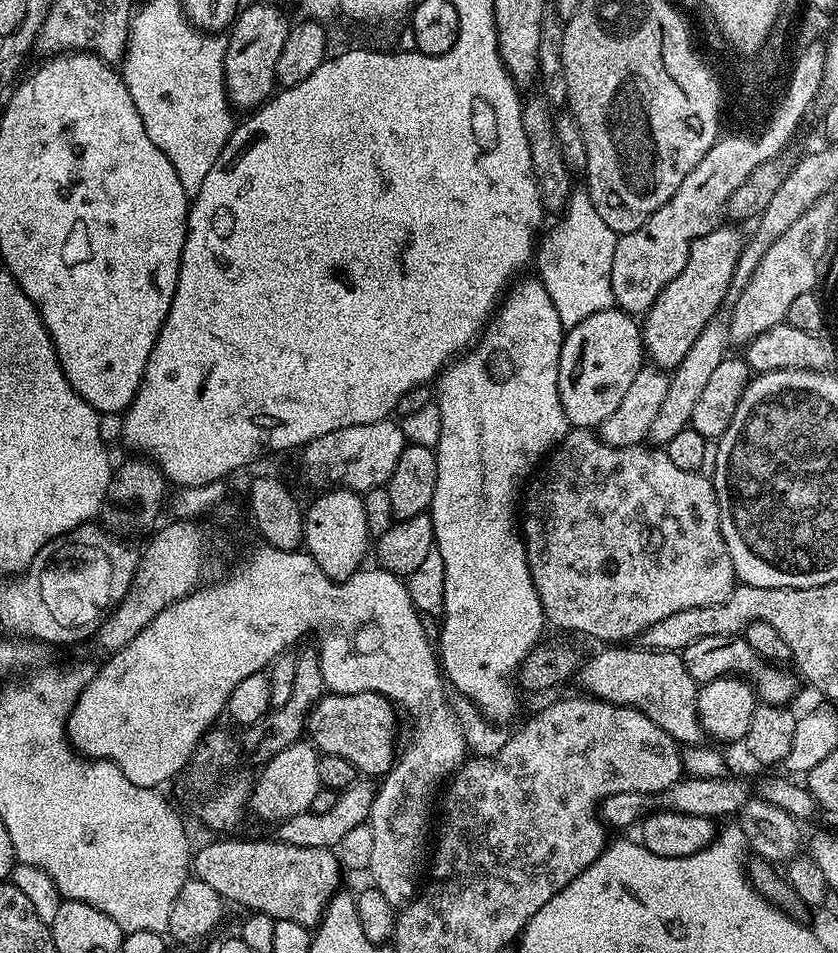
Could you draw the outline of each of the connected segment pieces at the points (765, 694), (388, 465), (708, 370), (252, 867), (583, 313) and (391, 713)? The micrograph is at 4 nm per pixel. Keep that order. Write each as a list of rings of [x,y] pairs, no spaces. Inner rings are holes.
[[[743,635],[698,638],[698,642],[682,649],[682,655],[686,670],[690,670],[690,678],[694,678],[697,685],[708,684],[723,676],[739,676],[750,681],[756,690],[757,697],[765,704],[784,706],[792,702],[788,700],[792,700],[796,696],[797,677],[783,672],[780,669],[783,667],[777,666],[775,663],[766,662],[764,657],[754,651],[750,642],[745,640]]]
[[[391,419],[348,426],[330,434],[322,434],[322,438],[304,445],[304,472],[312,480],[332,479],[336,483],[333,485],[341,489],[363,494],[371,488],[387,485],[388,479],[394,474],[394,466],[398,466],[398,458],[402,458],[405,446],[404,431],[400,429],[399,423]]]
[[[717,318],[710,321],[702,330],[702,334],[698,334],[694,346],[690,346],[686,358],[682,358],[682,362],[671,375],[666,402],[662,402],[662,410],[658,410],[658,418],[654,418],[654,426],[650,426],[648,431],[648,440],[653,445],[667,446],[676,434],[691,425],[698,397],[702,395],[702,390],[714,375],[714,370],[729,355],[728,348],[730,349],[730,341],[727,319]]]
[[[216,838],[213,844],[208,844],[205,848],[195,849],[194,855],[190,860],[190,868],[194,873],[195,879],[206,882],[206,886],[214,886],[214,890],[218,890],[218,894],[224,897],[225,901],[232,902],[237,900],[238,903],[248,908],[252,912],[265,912],[267,916],[272,917],[273,920],[289,920],[290,922],[298,922],[302,926],[310,929],[315,929],[320,920],[324,917],[325,910],[328,909],[328,904],[332,901],[333,896],[336,895],[340,884],[340,872],[342,873],[342,865],[339,855],[330,848],[303,848],[302,846],[294,846],[293,844],[286,844],[274,840],[228,840],[232,838]]]
[[[585,187],[573,189],[569,203],[574,208],[576,204],[576,212],[566,220],[566,236],[554,233],[537,247],[534,254],[538,278],[550,294],[551,304],[558,311],[565,329],[573,328],[590,314],[613,307],[612,272],[614,251],[619,240],[618,233],[599,217]]]
[[[359,692],[353,696],[337,696],[335,694],[325,695],[316,701],[306,725],[307,735],[311,743],[325,756],[337,756],[346,758],[356,768],[357,773],[368,776],[383,778],[387,776],[393,764],[398,759],[398,748],[396,752],[396,715],[397,709],[387,696],[380,696],[377,692]]]

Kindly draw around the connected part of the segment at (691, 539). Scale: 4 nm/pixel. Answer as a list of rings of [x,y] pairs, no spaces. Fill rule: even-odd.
[[[572,428],[543,461],[531,484],[532,493],[529,496],[527,493],[522,500],[522,535],[528,549],[528,561],[534,565],[534,579],[536,588],[540,591],[540,600],[544,603],[545,617],[551,623],[553,620],[558,627],[581,632],[584,636],[593,636],[596,640],[604,640],[600,642],[632,642],[645,628],[670,618],[672,614],[726,602],[732,589],[737,587],[736,571],[730,562],[728,547],[720,529],[720,503],[716,501],[713,481],[709,477],[707,480],[700,472],[678,469],[671,462],[667,451],[656,446],[610,446],[593,429]]]

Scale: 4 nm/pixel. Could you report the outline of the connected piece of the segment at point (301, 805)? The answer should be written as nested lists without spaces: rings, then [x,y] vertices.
[[[297,742],[282,750],[263,765],[264,773],[260,776],[256,788],[250,792],[250,808],[264,820],[283,822],[301,816],[309,811],[314,798],[322,789],[320,781],[321,753],[311,743]]]

